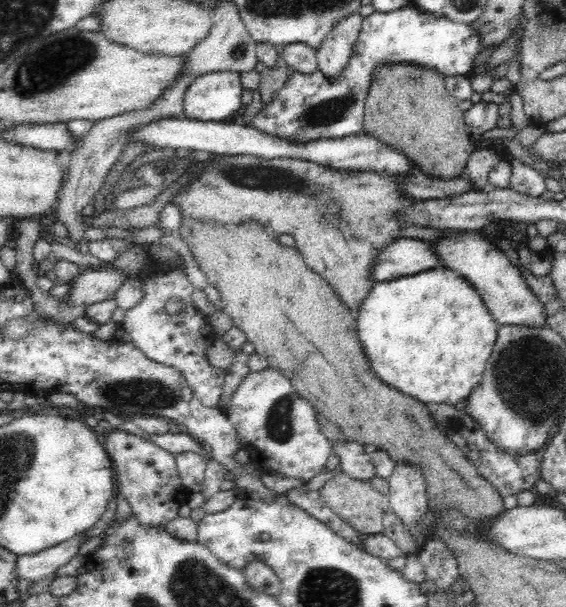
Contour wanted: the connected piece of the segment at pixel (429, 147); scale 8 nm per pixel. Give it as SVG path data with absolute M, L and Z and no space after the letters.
M381 63L374 70L364 102L363 129L367 134L379 137L383 143L403 152L411 159L416 172L449 180L462 172L471 153L477 148L477 144L473 143L467 134L464 112L457 105L458 102L445 86L445 77L439 71L413 63Z

